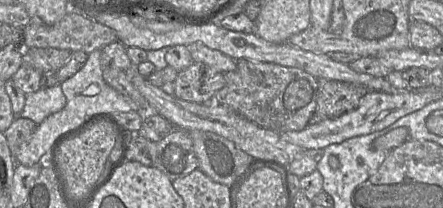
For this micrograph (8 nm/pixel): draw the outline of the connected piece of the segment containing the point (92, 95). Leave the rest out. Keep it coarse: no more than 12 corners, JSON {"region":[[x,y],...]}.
{"region":[[101,49],[61,83],[65,107],[16,155],[42,164],[58,139],[90,116],[133,111],[103,78]]}

